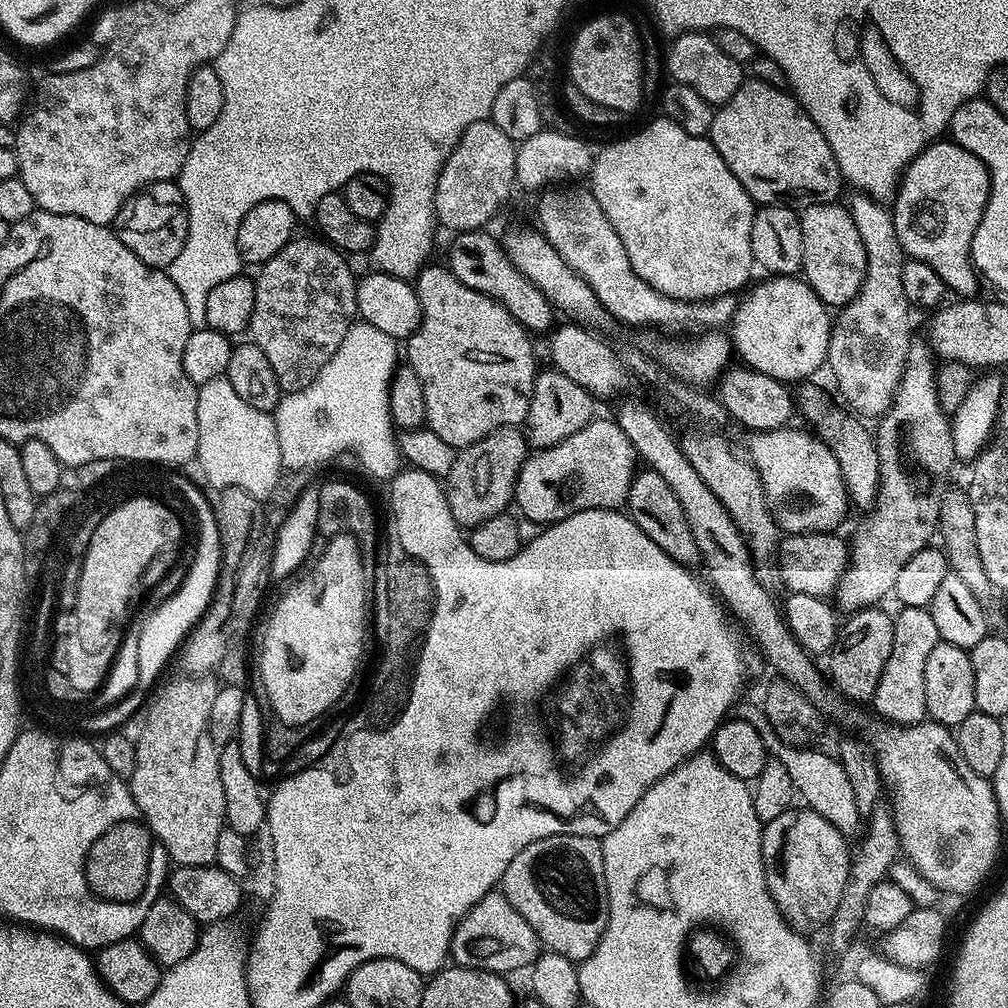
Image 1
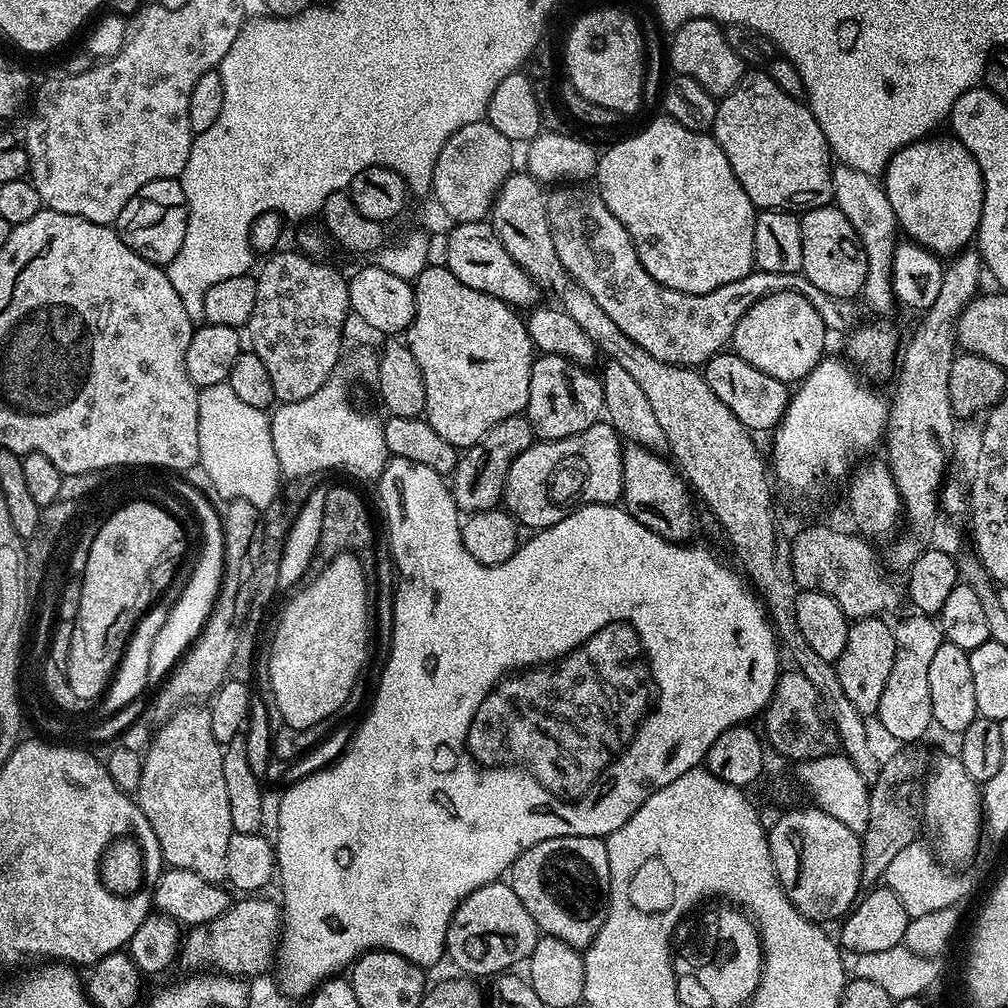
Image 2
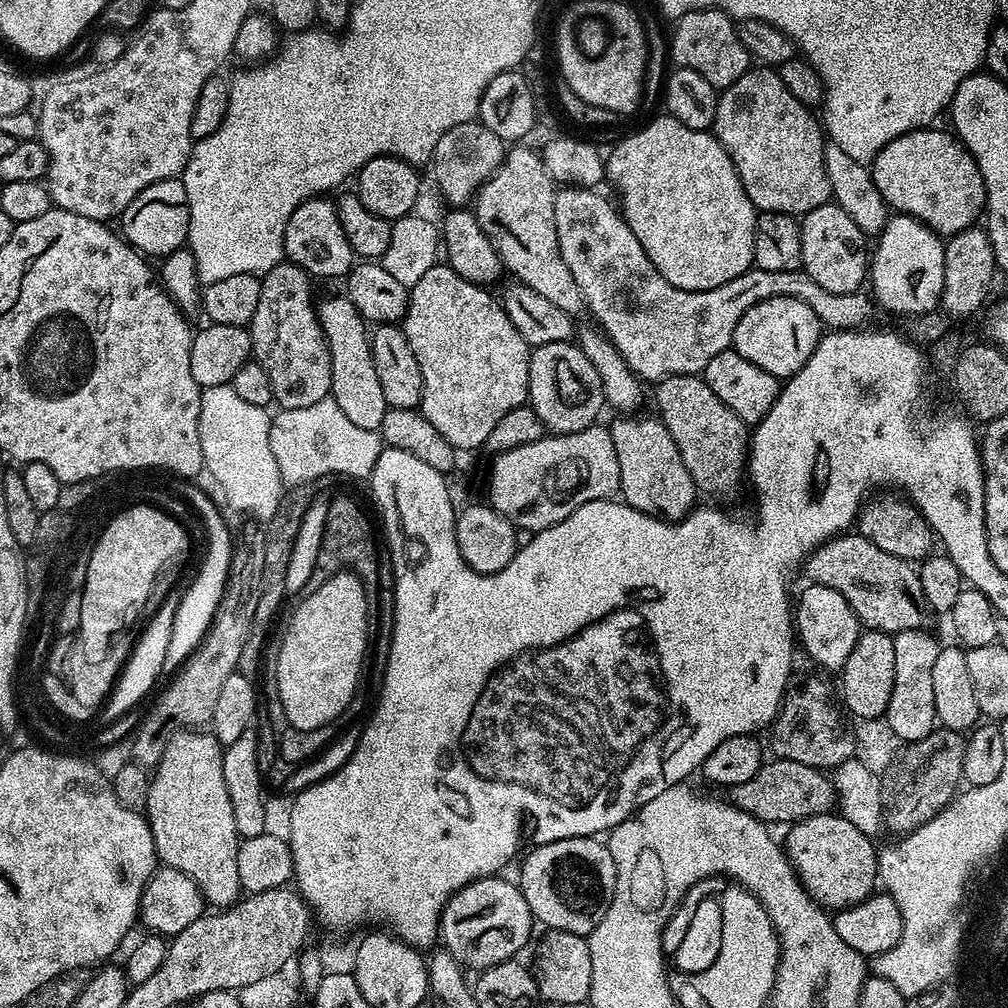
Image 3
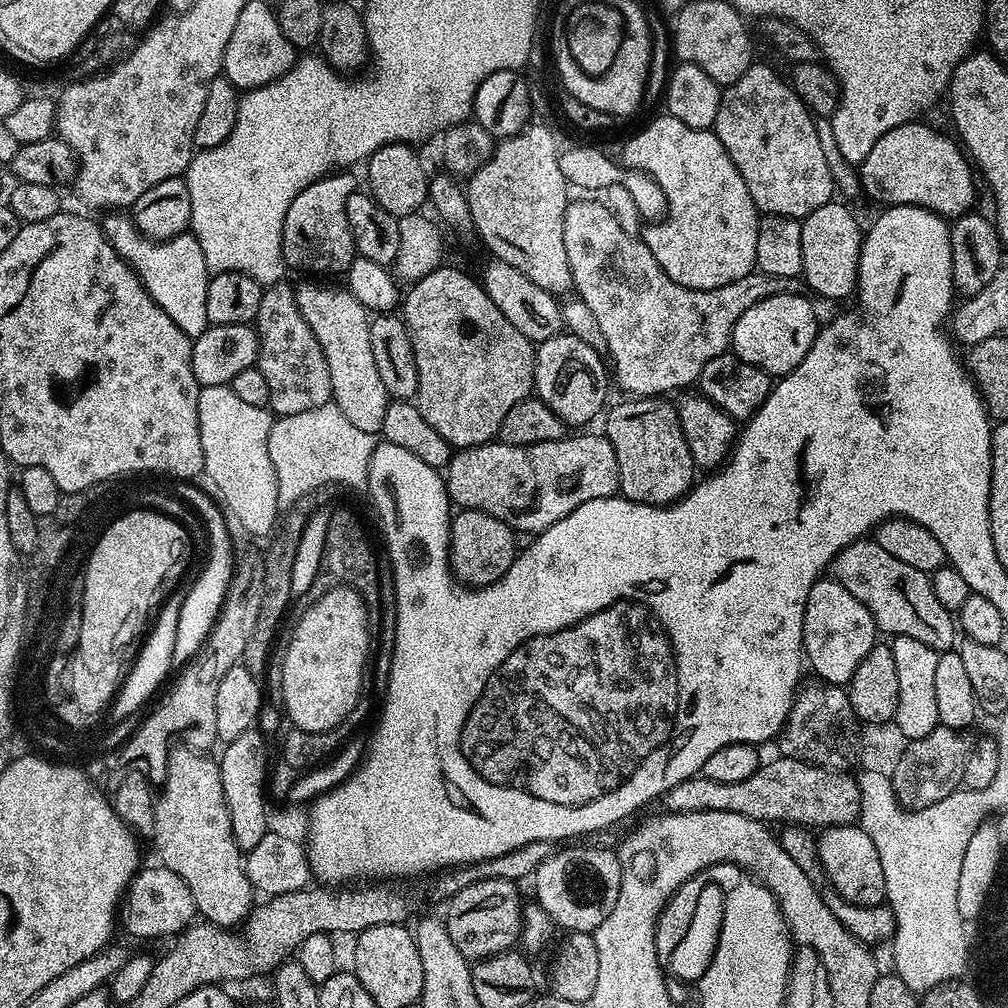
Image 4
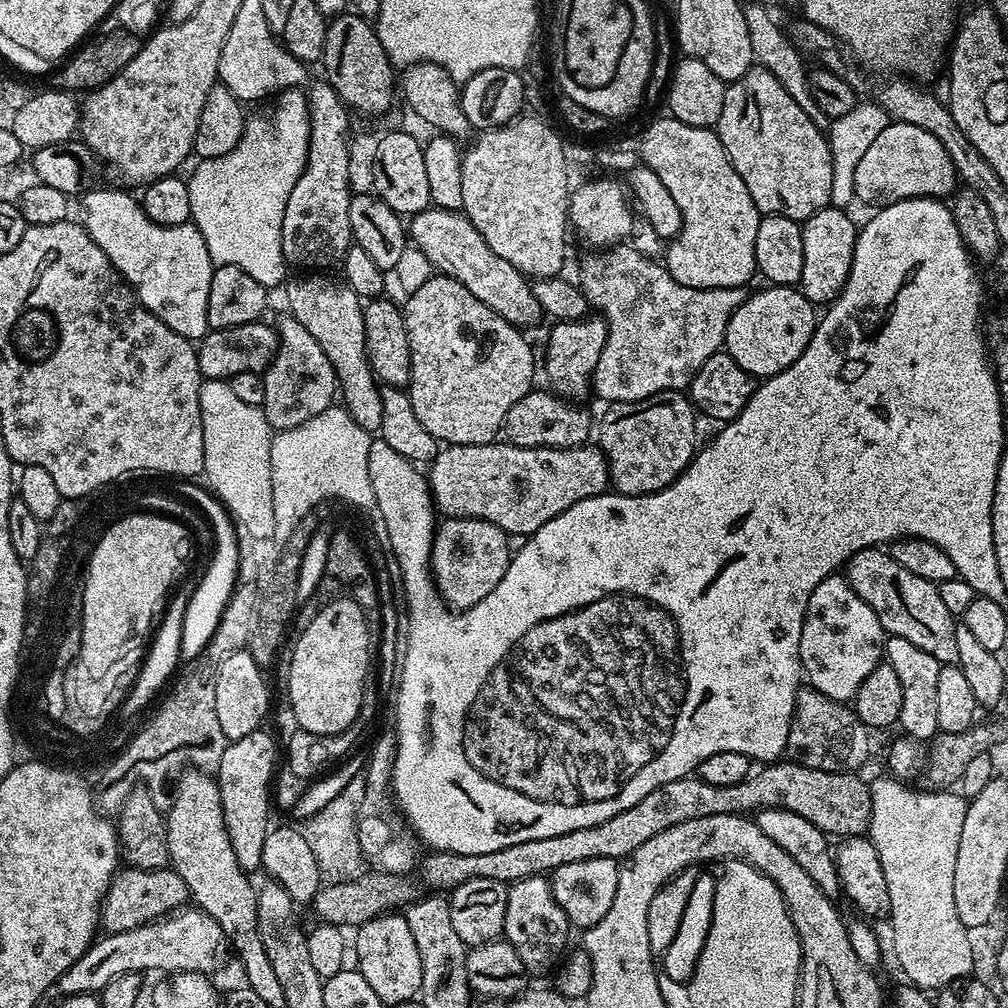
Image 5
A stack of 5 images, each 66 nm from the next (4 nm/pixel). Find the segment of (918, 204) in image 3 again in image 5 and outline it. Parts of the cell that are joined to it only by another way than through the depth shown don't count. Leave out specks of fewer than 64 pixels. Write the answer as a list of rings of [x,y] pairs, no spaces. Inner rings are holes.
[[[890,122],[870,142],[858,166],[854,166],[852,191],[855,199],[864,204],[880,206],[893,200],[908,200],[911,196],[948,198],[957,188],[956,168],[950,154],[946,154],[946,146],[934,134],[909,124]]]

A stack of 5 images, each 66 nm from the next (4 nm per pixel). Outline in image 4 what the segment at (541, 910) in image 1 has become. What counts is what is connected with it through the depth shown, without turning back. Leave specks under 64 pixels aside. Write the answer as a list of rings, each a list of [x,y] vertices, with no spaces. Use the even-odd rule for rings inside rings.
[[[564,846],[561,850],[553,851],[552,855],[546,858],[546,862],[542,862],[542,866],[538,866],[534,873],[534,881],[536,880],[536,896],[534,896],[535,903],[540,904],[542,910],[546,912],[552,920],[553,925],[557,929],[566,928],[571,932],[588,932],[595,933],[598,926],[602,926],[602,922],[606,922],[606,914],[610,914],[610,910],[614,910],[614,902],[618,902],[618,890],[622,886],[622,866],[620,865],[619,855],[615,851],[612,852],[608,848],[568,848],[572,846]]]

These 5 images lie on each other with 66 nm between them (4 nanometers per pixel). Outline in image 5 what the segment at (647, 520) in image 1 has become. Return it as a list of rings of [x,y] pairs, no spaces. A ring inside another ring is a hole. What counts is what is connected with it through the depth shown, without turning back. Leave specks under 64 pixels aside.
[[[683,391],[654,393],[640,401],[609,403],[604,417],[598,420],[598,447],[608,459],[610,484],[621,496],[645,496],[662,490],[677,480],[688,469],[688,463],[698,451],[696,444],[696,419],[698,413]]]

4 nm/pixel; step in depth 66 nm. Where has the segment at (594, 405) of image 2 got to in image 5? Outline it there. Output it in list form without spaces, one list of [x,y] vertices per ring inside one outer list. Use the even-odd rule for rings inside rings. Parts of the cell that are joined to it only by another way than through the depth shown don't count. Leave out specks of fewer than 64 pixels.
[[[603,318],[592,319],[565,320],[551,325],[553,328],[548,336],[548,353],[542,356],[542,372],[548,375],[547,387],[565,400],[580,402],[584,395],[593,391],[592,376],[607,344],[608,328]]]

